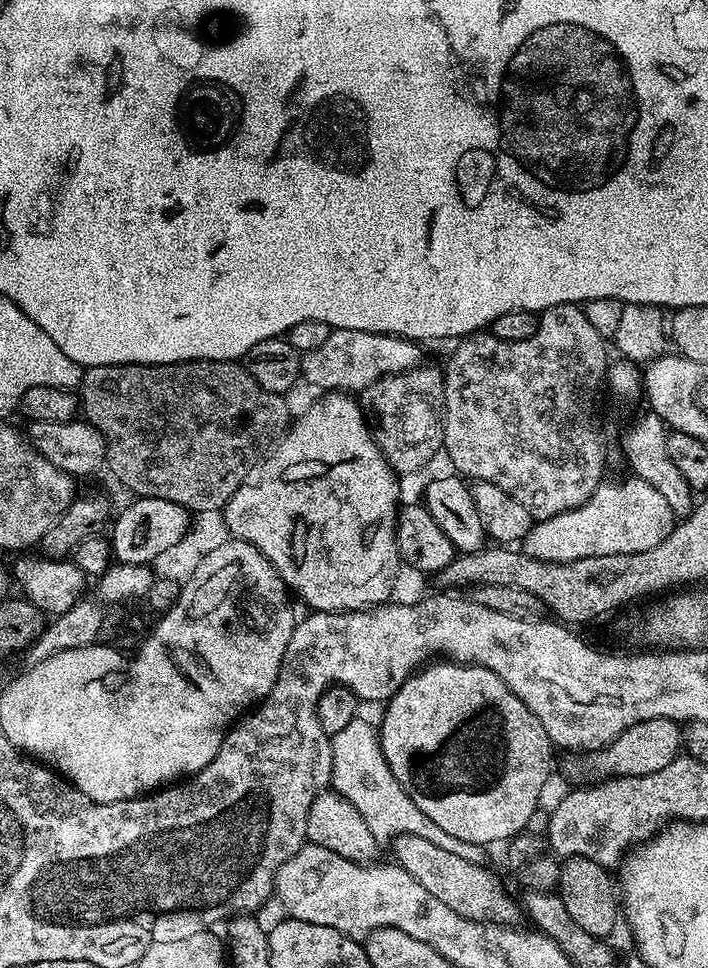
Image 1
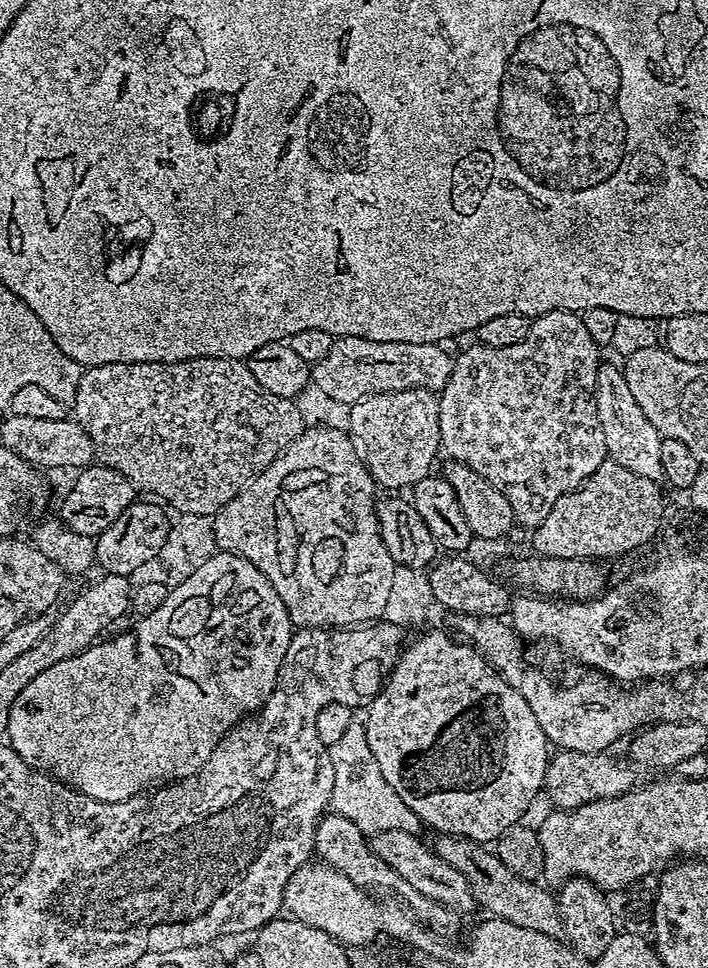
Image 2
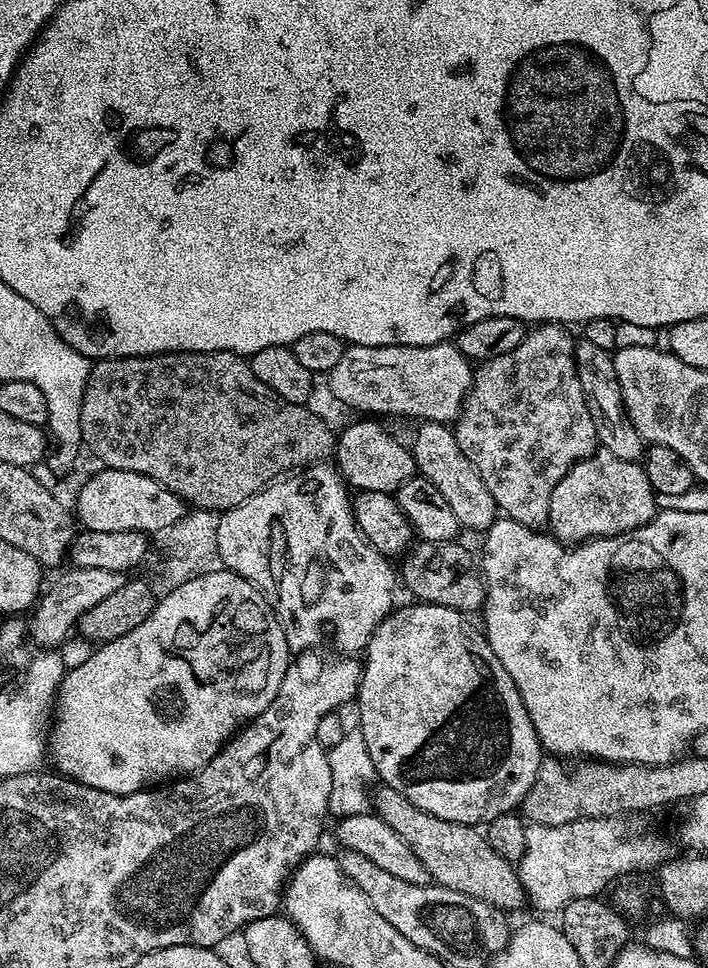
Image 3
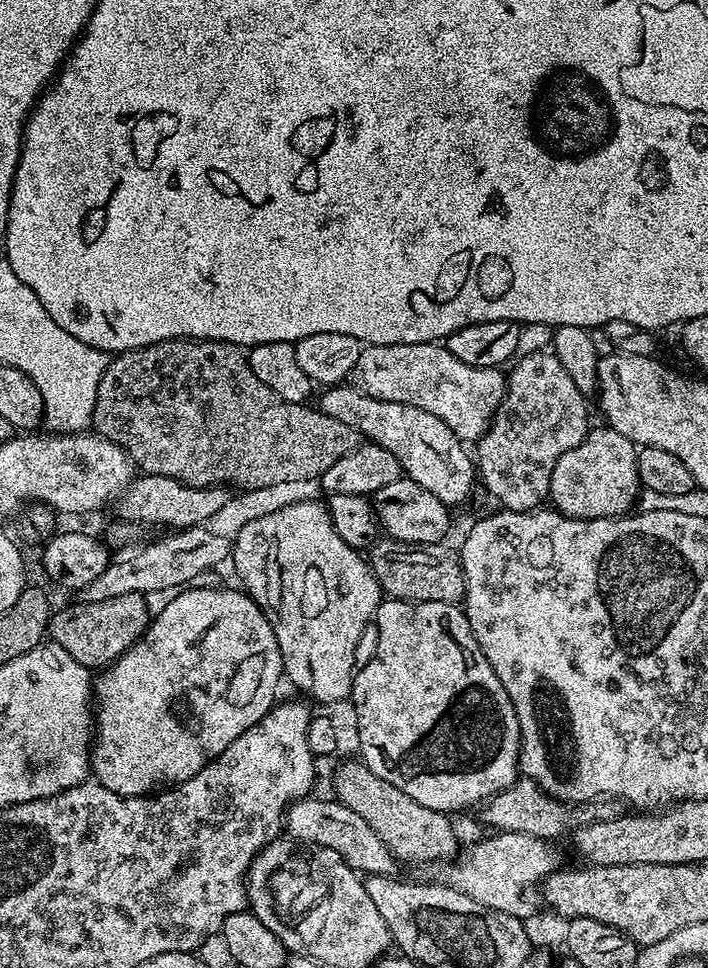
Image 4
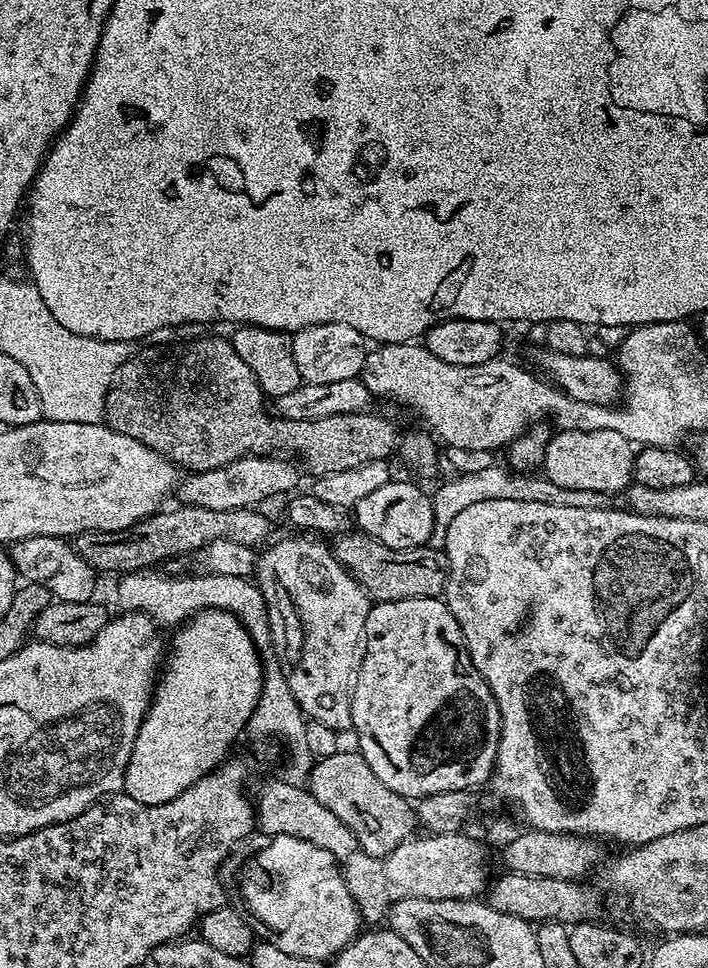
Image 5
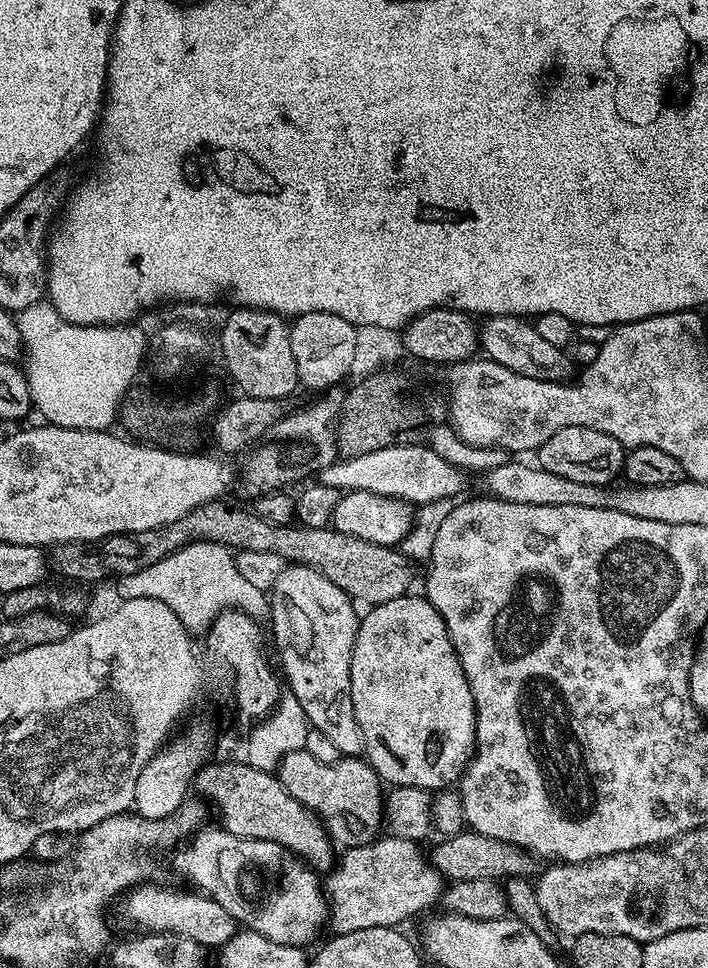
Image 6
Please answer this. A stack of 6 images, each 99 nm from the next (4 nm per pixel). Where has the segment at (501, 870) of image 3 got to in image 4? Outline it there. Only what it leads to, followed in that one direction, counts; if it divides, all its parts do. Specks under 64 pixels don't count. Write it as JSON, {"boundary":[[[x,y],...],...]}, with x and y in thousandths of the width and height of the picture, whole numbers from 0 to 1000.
{"boundary":[[[492,783],[484,787],[487,789],[475,798],[473,825],[511,844],[517,853],[523,853],[523,857],[528,857],[528,862],[545,870],[561,889],[614,894],[617,890],[637,889],[645,883],[644,860],[629,840],[607,837],[596,833],[596,829],[585,829],[579,820],[568,820],[562,812],[551,812],[551,808],[534,804],[534,800],[517,792],[513,785]]]}

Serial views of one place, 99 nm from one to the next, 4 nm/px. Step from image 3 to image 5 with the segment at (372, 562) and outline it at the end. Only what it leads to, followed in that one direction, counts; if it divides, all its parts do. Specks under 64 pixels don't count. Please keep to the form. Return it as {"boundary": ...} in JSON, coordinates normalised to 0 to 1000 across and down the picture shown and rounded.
{"boundary":[[[435,552],[412,553],[418,554],[407,554],[391,562],[380,561],[371,567],[374,570],[369,569],[362,576],[359,599],[379,623],[384,666],[390,669],[390,679],[395,681],[398,696],[410,709],[410,717],[415,717],[431,741],[473,754],[496,752],[497,709],[514,660],[523,617],[513,604],[480,583],[470,567],[456,557]]]}

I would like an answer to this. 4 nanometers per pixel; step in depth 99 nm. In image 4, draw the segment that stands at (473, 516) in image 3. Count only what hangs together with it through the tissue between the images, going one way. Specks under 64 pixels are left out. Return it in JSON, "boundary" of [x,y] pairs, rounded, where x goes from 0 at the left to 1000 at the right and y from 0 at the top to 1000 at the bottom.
{"boundary":[[[496,396],[470,397],[459,400],[449,414],[449,420],[460,432],[472,432],[508,447],[516,456],[540,461],[556,469],[565,478],[565,487],[596,506],[607,506],[619,519],[643,523],[650,521],[675,500],[674,480],[657,460],[613,428],[590,424],[590,419],[573,419],[568,415],[545,415],[513,405]]]}

